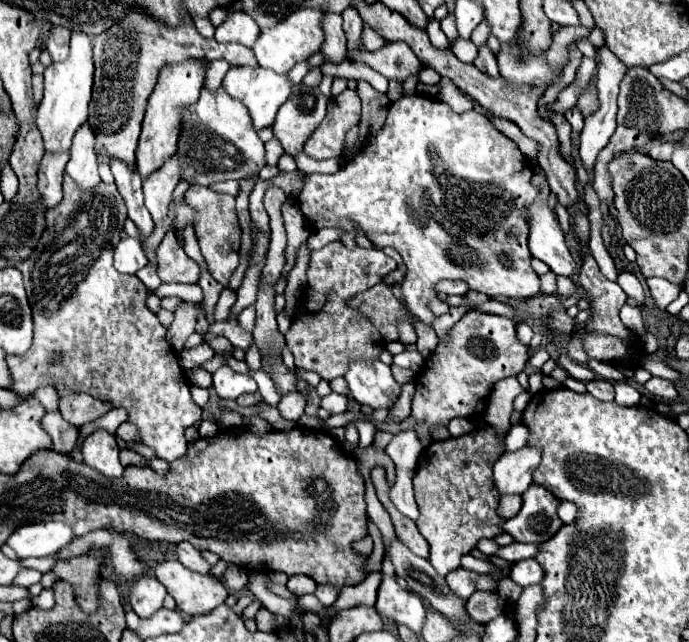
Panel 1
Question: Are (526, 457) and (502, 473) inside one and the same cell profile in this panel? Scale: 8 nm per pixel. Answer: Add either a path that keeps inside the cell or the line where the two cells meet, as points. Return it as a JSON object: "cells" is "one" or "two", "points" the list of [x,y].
{"cells":"one","points":[[502,472]]}

